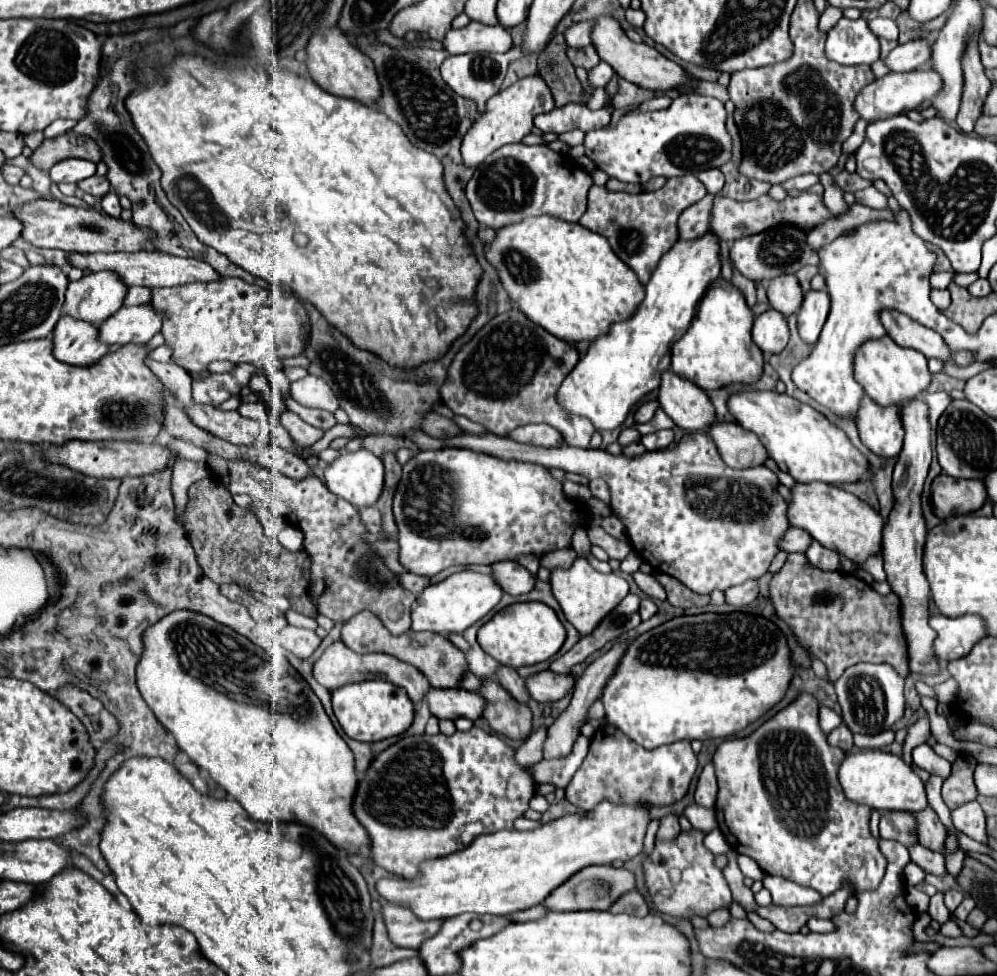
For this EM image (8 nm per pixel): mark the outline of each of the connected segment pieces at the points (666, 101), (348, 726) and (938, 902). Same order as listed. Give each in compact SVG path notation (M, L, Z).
M666 95L653 97L652 99L643 102L637 109L633 110L633 112L646 112L664 109L667 108L671 102L672 100Z
M380 679L352 683L352 685L334 689L332 707L334 707L334 715L340 727L344 729L344 733L356 741L374 743L374 741L402 735L414 721L414 705L408 699L406 691L400 687L394 687L392 683L380 681Z
M938 891L934 897L930 897L930 917L934 917L938 923L948 921L950 911L944 905L944 891Z

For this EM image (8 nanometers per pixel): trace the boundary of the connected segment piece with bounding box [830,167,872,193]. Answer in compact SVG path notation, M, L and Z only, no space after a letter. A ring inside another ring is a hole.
M834 167L830 173L834 175L836 183L838 183L844 191L848 191L848 193L856 193L856 191L862 191L864 187L870 187L870 185L872 185L872 183L868 183L866 179L862 179L860 175L856 175L856 173L848 173L846 169L842 171L842 169Z

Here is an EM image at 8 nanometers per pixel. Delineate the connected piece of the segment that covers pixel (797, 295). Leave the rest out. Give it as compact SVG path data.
M778 275L768 281L768 299L770 305L780 311L784 317L796 313L802 307L802 289L794 275Z

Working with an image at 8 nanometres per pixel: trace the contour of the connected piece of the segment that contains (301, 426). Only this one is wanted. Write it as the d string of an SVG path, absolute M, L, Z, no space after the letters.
M284 411L284 413L280 415L280 421L282 421L282 425L290 431L290 435L294 437L294 441L300 443L300 445L304 445L304 447L316 443L316 441L324 435L322 429L316 429L316 427L304 423L304 421L302 421L296 413L292 413L292 411Z

